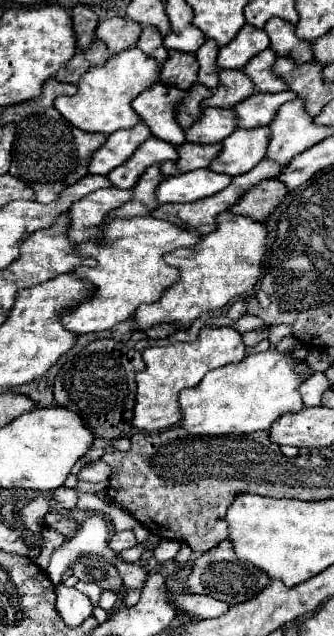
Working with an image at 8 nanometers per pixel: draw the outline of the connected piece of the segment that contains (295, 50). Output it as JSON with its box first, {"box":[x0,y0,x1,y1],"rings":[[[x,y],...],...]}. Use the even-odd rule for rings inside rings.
{"box":[265,17,311,65],"rings":[[[275,17],[265,23],[265,33],[269,35],[271,51],[275,51],[277,57],[289,57],[297,65],[311,59],[311,43],[295,37],[295,25]]]}

